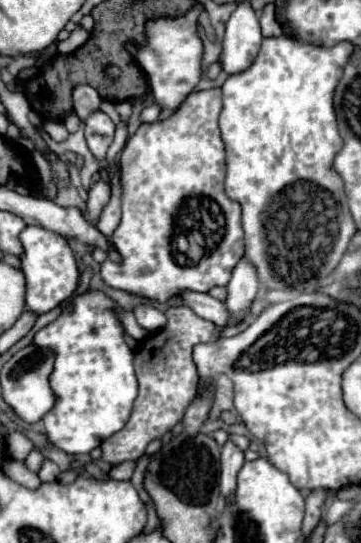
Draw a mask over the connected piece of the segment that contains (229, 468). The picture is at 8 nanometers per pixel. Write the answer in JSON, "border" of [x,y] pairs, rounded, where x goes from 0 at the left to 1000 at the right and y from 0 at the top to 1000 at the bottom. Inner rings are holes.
{"border":[[[632,812],[615,827],[609,886],[604,886],[609,908],[626,926],[632,926],[632,919],[643,919],[643,904],[654,904],[654,875],[670,856],[676,856],[676,834],[643,812]]]}

